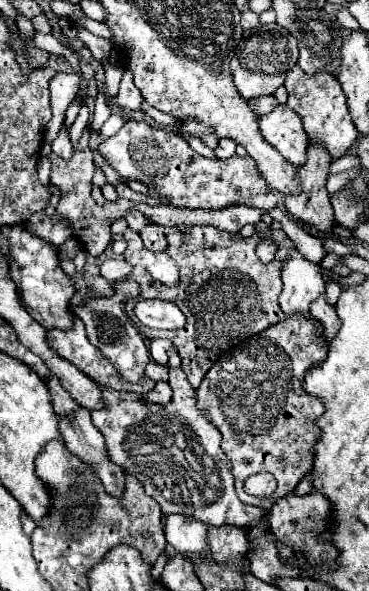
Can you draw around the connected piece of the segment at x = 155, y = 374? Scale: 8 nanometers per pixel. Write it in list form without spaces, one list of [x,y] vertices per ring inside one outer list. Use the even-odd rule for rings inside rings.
[[[153,360],[146,366],[145,373],[154,381],[168,381],[168,368],[157,364]]]

